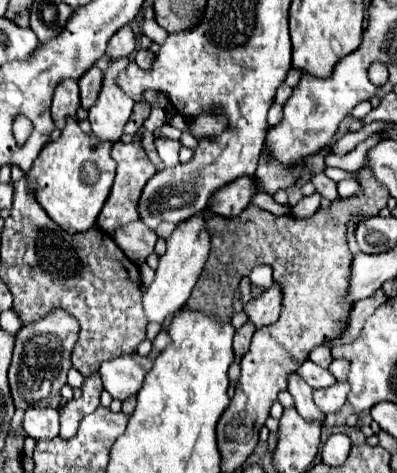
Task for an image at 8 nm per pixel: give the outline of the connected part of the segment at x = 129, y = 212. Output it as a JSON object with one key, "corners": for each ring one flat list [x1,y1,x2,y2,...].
{"corners":[[134,138,130,144,122,144,116,142,114,148,112,148,112,158,116,160,118,164,118,174,116,174,116,180,114,180,114,186,110,190,110,196,98,216,98,226,102,232,108,232,112,234,112,228,120,226,120,224,128,224,128,222,134,222,138,218,138,212,136,212,136,200,140,198,140,192,144,188,144,184,156,174,156,166,148,160,146,152,141,145,141,139]]}

